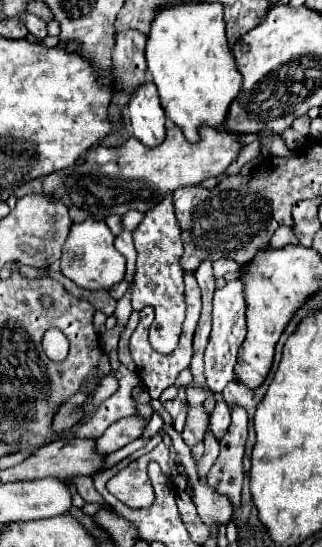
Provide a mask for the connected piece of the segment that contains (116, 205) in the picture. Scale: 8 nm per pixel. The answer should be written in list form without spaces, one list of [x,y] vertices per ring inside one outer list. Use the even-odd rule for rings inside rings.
[[[173,126],[167,130],[165,140],[157,148],[145,148],[145,144],[141,144],[137,138],[129,138],[117,148],[97,146],[87,154],[85,164],[81,164],[69,176],[67,190],[79,208],[99,218],[109,214],[121,216],[129,210],[147,212],[161,202],[167,192],[175,192],[181,186],[193,186],[211,176],[223,174],[243,148],[245,144],[239,142],[237,134],[221,128],[201,126],[199,140],[189,142],[185,140],[185,134]],[[149,188],[153,192],[149,192]]]

